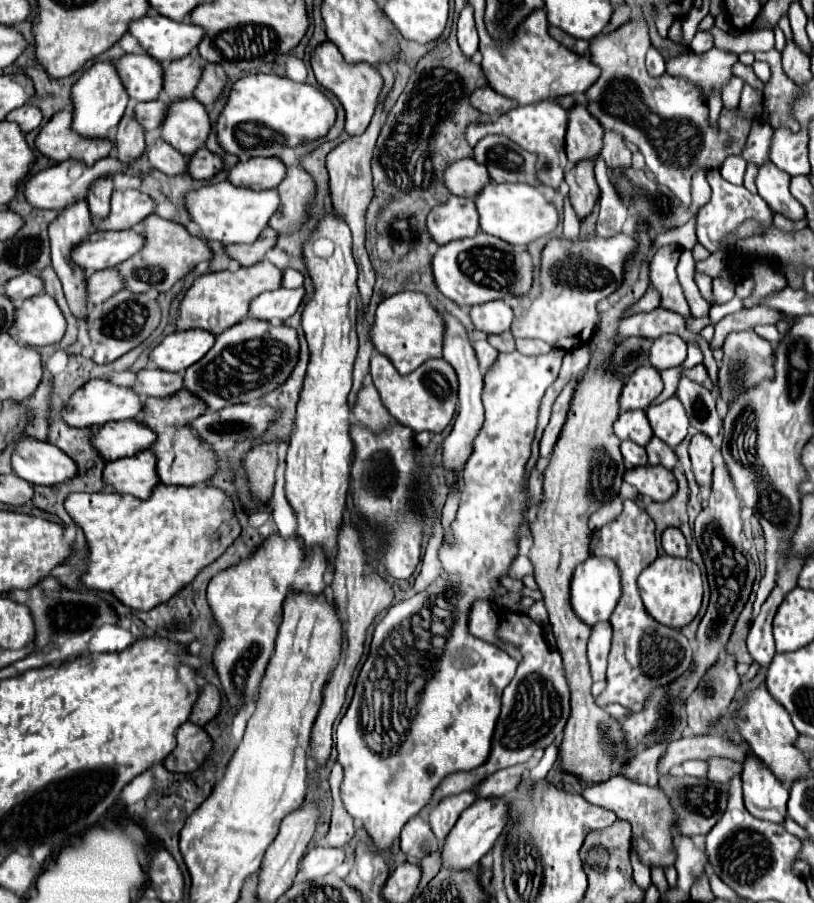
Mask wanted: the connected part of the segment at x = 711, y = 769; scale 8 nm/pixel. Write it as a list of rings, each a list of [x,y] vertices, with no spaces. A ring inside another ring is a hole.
[[[710,758],[706,760],[708,764],[708,774],[706,778],[712,780],[712,782],[728,782],[730,776],[734,776],[734,772],[740,772],[742,766],[734,760],[728,760],[728,758]]]

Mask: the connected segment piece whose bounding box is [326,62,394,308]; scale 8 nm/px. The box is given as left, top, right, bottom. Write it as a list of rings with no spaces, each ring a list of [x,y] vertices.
[[[382,62],[376,66],[376,70],[380,72],[380,76],[384,78],[384,88],[382,94],[378,98],[378,106],[376,106],[376,114],[370,122],[370,126],[366,128],[364,134],[360,136],[350,136],[348,140],[340,142],[334,150],[330,150],[328,158],[326,158],[326,168],[330,172],[330,190],[332,190],[332,202],[336,206],[336,212],[346,220],[346,224],[352,230],[352,254],[358,266],[358,288],[360,288],[360,298],[364,302],[364,308],[368,306],[368,300],[372,296],[372,286],[374,286],[374,270],[370,266],[366,248],[364,248],[364,214],[366,208],[370,204],[370,196],[372,196],[372,174],[370,174],[370,160],[372,160],[372,150],[376,144],[376,138],[380,134],[380,128],[386,120],[384,114],[384,100],[386,94],[390,92],[392,84],[394,84],[394,70],[390,68],[390,62]]]

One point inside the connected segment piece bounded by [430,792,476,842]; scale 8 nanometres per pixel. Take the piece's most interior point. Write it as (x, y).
(442, 818)

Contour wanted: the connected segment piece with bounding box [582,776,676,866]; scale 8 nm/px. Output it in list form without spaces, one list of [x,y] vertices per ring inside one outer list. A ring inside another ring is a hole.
[[[612,776],[606,782],[590,784],[584,788],[582,796],[588,802],[594,802],[598,806],[608,808],[618,818],[628,820],[632,824],[632,850],[638,848],[642,852],[642,860],[646,860],[650,866],[670,866],[674,864],[674,844],[672,844],[672,824],[674,824],[674,812],[670,808],[670,802],[666,800],[664,792],[660,788],[642,786],[638,782],[632,782],[624,776]]]

